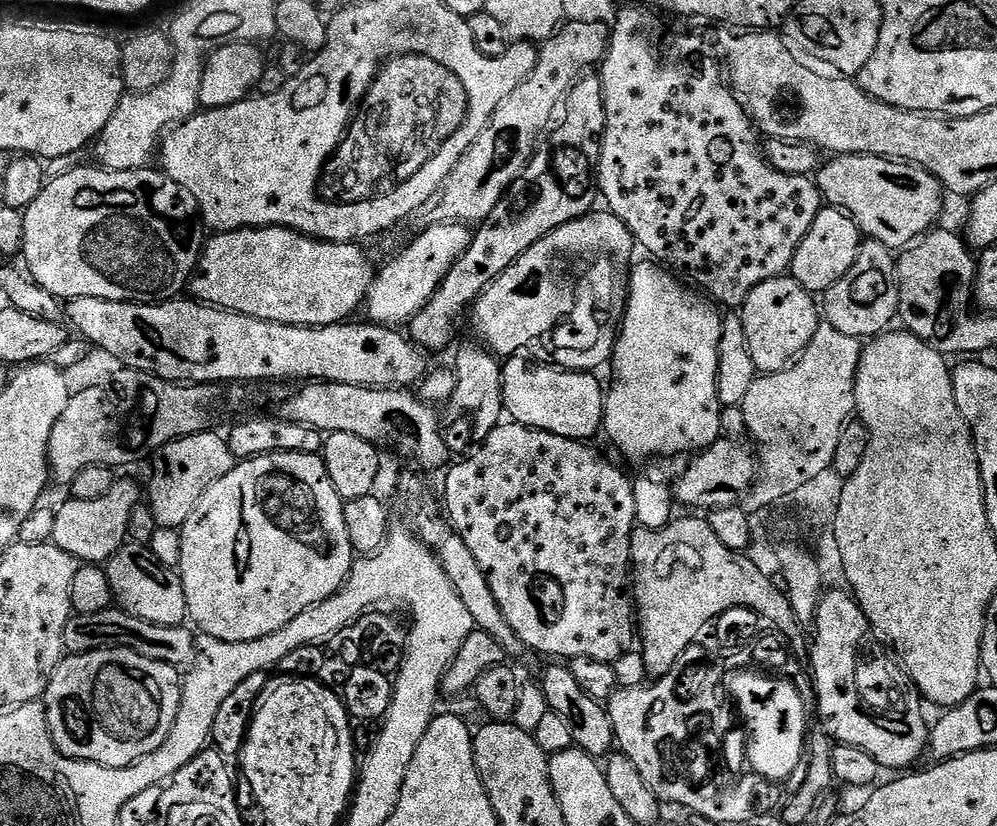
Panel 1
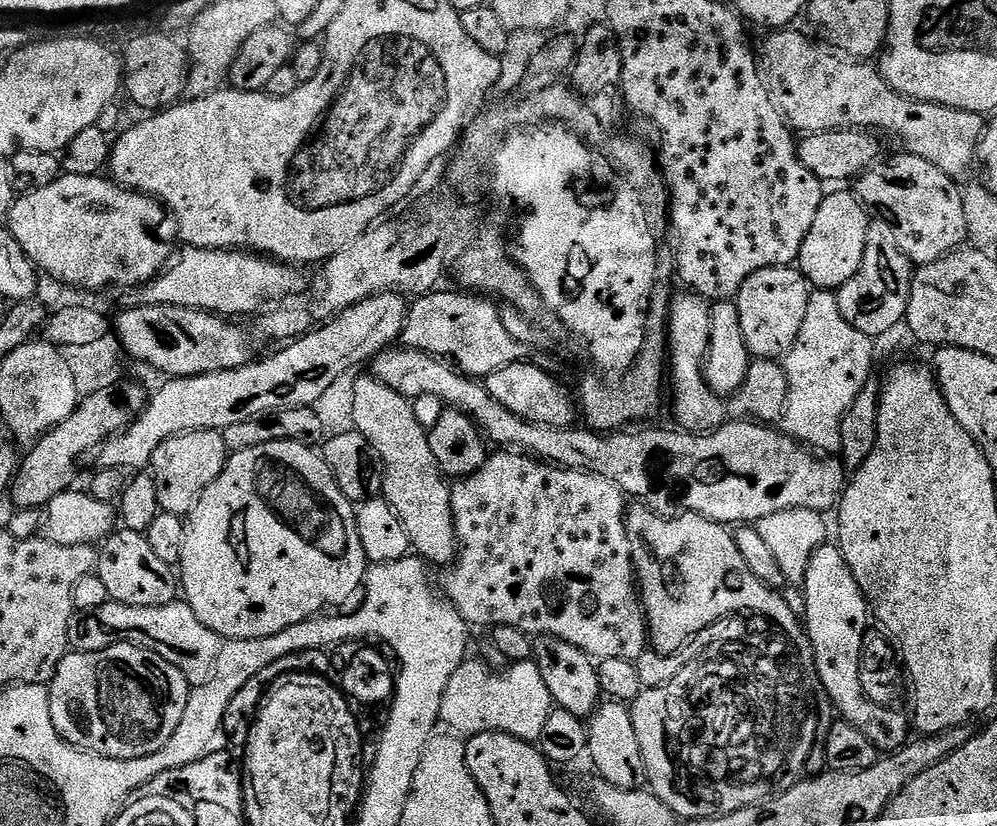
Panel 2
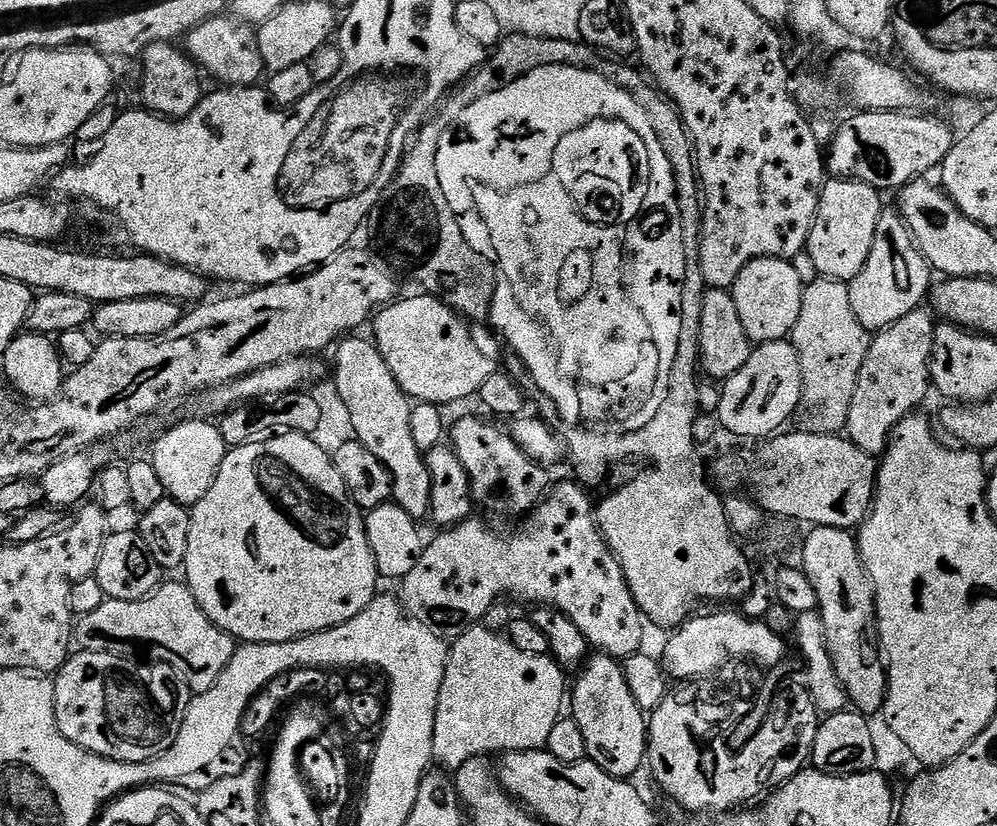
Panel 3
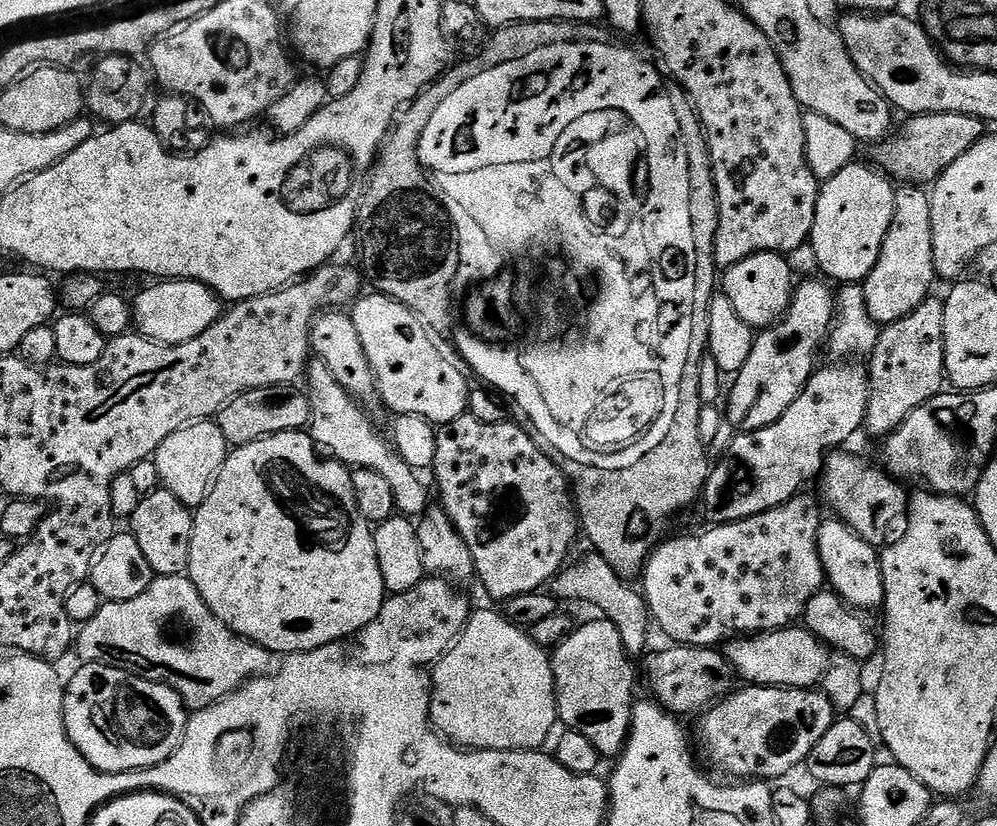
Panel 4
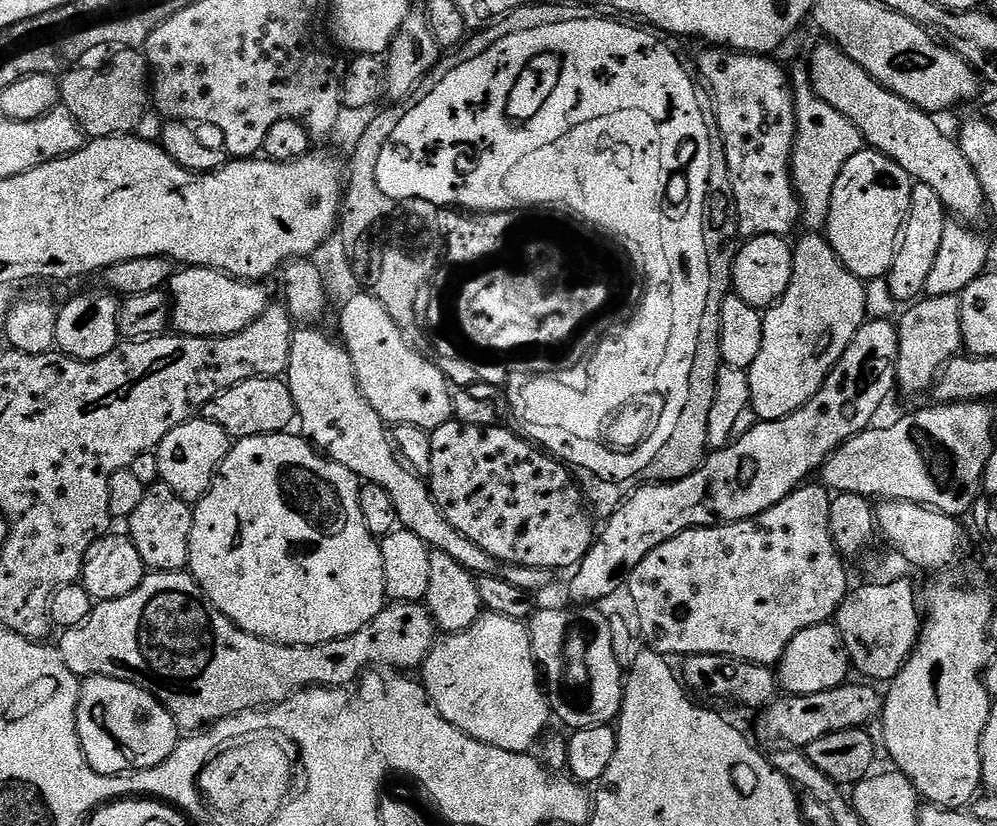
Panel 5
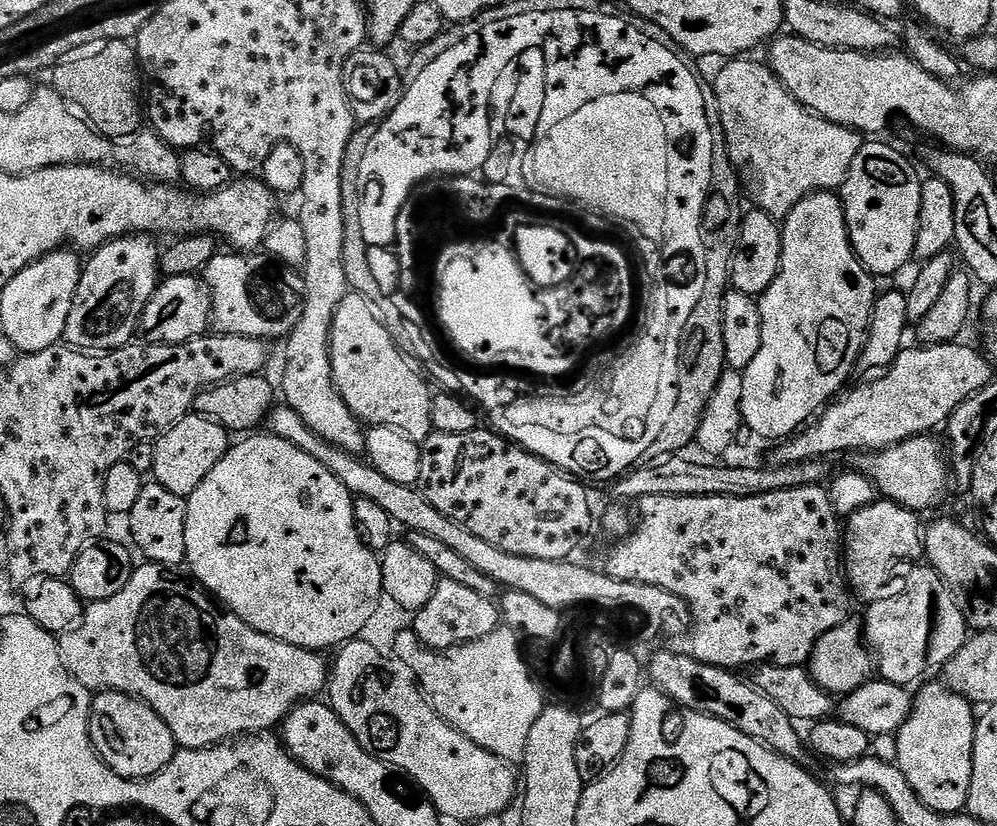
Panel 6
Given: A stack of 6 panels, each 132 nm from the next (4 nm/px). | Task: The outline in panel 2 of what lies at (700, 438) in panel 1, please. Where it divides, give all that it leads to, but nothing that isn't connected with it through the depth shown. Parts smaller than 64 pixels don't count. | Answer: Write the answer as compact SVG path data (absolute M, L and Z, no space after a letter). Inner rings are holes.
M688 290L683 293L685 296L676 296L671 301L668 309L668 358L670 365L670 400L672 396L672 412L681 429L693 434L714 432L726 422L726 404L721 397L715 396L710 386L704 380L704 356L708 352L710 342L710 310L712 304L702 296Z

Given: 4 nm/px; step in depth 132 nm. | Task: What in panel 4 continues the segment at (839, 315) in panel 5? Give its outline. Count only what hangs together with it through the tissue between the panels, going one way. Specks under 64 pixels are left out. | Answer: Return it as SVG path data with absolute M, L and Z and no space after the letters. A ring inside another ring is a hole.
M808 280L804 285L797 287L792 293L792 302L784 313L784 319L778 324L773 324L771 328L763 329L753 339L750 358L746 358L746 366L735 373L734 380L736 385L732 388L732 393L727 393L726 404L728 400L728 412L726 408L726 420L738 428L741 433L751 433L760 428L768 427L776 423L787 412L787 408L794 403L800 396L807 382L813 376L818 368L816 355L820 348L825 347L828 333L832 330L833 321L836 318L836 306L838 303L837 293L834 291L831 283L820 280Z

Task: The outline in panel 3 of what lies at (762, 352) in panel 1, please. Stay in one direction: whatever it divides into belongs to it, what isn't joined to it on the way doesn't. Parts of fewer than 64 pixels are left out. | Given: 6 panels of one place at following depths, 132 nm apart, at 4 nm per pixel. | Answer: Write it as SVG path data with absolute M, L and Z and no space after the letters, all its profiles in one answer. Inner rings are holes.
M758 258L747 264L732 284L730 291L734 306L738 306L738 318L742 318L742 327L746 329L753 345L769 344L791 337L794 322L798 322L798 314L802 310L802 294L806 283L796 266L791 260Z

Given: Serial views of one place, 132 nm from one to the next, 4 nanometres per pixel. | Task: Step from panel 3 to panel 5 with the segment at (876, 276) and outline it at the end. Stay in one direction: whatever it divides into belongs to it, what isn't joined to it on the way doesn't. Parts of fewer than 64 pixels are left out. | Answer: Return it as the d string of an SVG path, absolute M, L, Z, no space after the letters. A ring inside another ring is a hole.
M913 183L908 217L904 220L900 243L896 245L896 257L886 277L890 294L894 294L897 302L915 301L924 292L926 278L930 278L930 270L934 270L934 258L938 258L938 246L942 246L944 228L940 225L940 211L944 208L942 198L938 198L930 186Z

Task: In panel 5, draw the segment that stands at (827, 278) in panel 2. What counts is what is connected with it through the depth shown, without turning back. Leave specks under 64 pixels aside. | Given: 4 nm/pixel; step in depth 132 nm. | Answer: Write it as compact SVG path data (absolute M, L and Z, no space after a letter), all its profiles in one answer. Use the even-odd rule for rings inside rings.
M862 150L846 162L842 174L838 174L838 182L834 182L834 194L830 198L830 214L826 239L834 250L834 254L862 281L878 280L887 277L890 266L896 257L896 245L900 243L900 233L904 227L904 220L910 210L910 194L914 181L911 176L898 166L888 156L883 156L875 150Z

